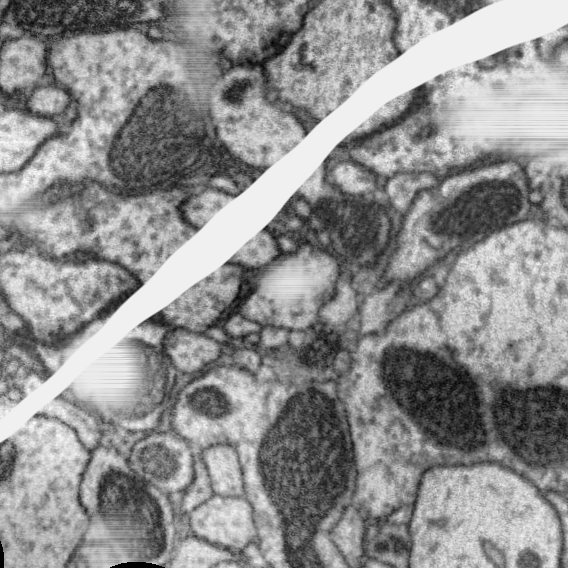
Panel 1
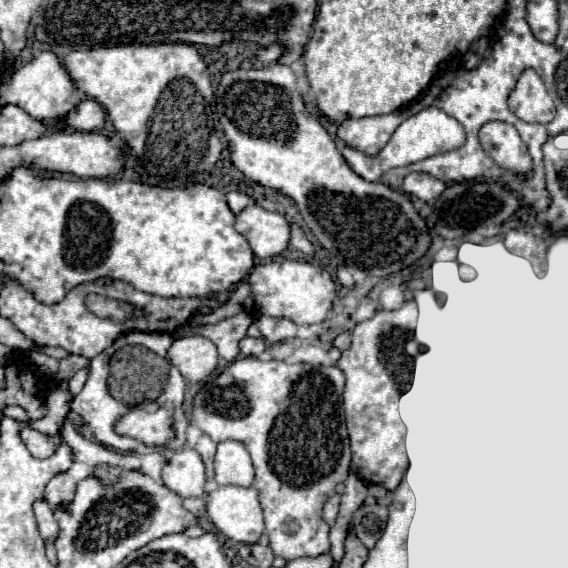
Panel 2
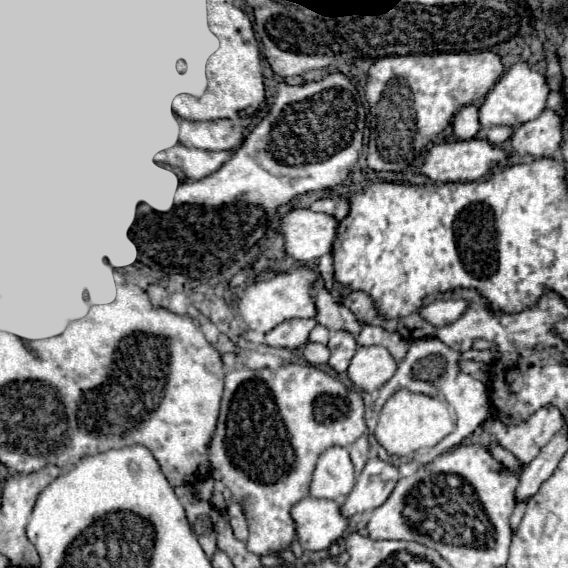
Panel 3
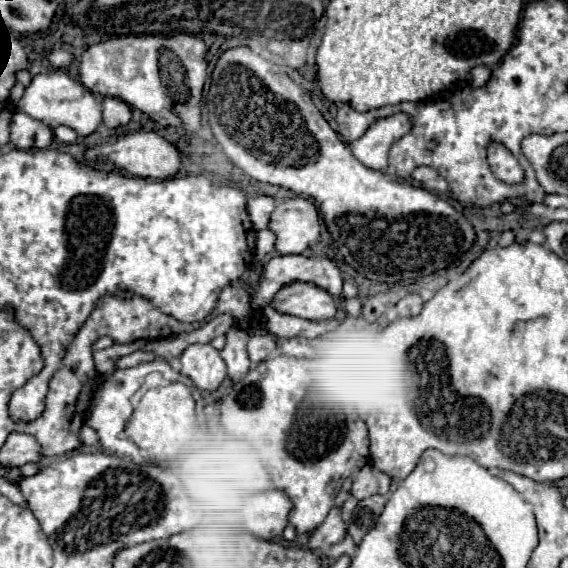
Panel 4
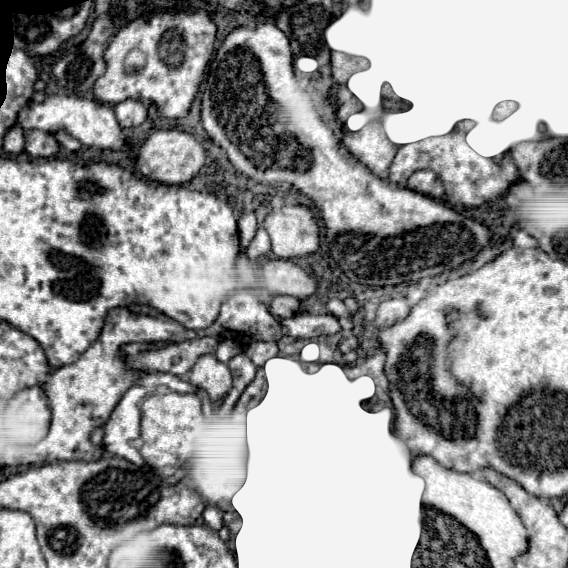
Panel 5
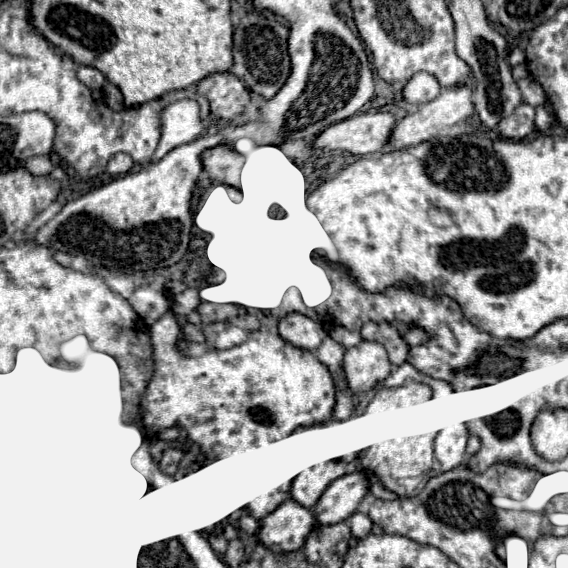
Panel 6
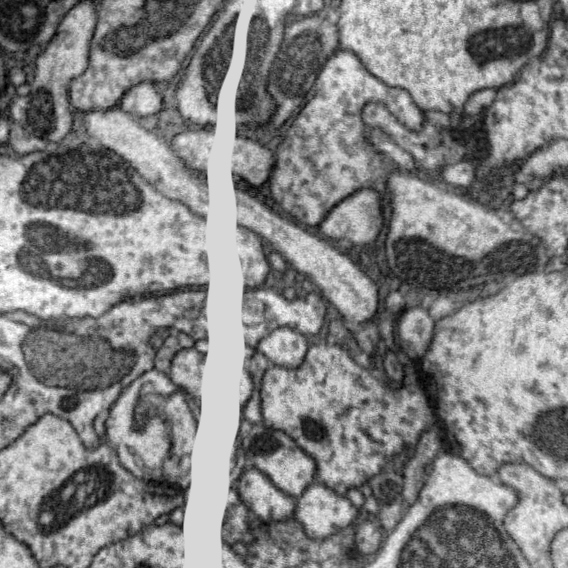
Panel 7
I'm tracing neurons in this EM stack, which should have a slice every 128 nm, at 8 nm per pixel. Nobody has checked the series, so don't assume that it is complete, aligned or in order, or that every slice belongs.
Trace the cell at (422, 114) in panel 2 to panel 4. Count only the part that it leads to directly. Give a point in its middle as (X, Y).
(372, 149)

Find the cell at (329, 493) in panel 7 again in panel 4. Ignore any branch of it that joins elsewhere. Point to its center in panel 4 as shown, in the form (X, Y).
(264, 515)

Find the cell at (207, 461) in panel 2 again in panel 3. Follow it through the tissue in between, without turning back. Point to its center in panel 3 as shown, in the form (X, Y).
(359, 452)

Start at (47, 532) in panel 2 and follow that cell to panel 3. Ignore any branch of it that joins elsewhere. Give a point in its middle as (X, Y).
(544, 464)

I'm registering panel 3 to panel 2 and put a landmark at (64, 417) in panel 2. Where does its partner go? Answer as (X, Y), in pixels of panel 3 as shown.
(500, 410)

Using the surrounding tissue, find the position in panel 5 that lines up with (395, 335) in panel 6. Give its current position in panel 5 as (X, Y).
(184, 354)

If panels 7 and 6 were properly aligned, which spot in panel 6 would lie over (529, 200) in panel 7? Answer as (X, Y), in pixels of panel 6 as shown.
(54, 182)

